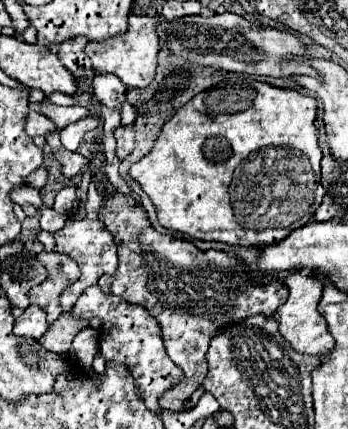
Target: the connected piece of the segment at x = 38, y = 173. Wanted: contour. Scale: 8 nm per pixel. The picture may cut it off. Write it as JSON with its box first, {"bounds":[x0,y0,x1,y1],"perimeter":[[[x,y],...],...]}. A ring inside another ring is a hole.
{"bounds":[26,167,48,188],"perimeter":[[[42,167],[33,171],[27,178],[26,184],[34,188],[43,188],[47,182],[48,173]]]}

